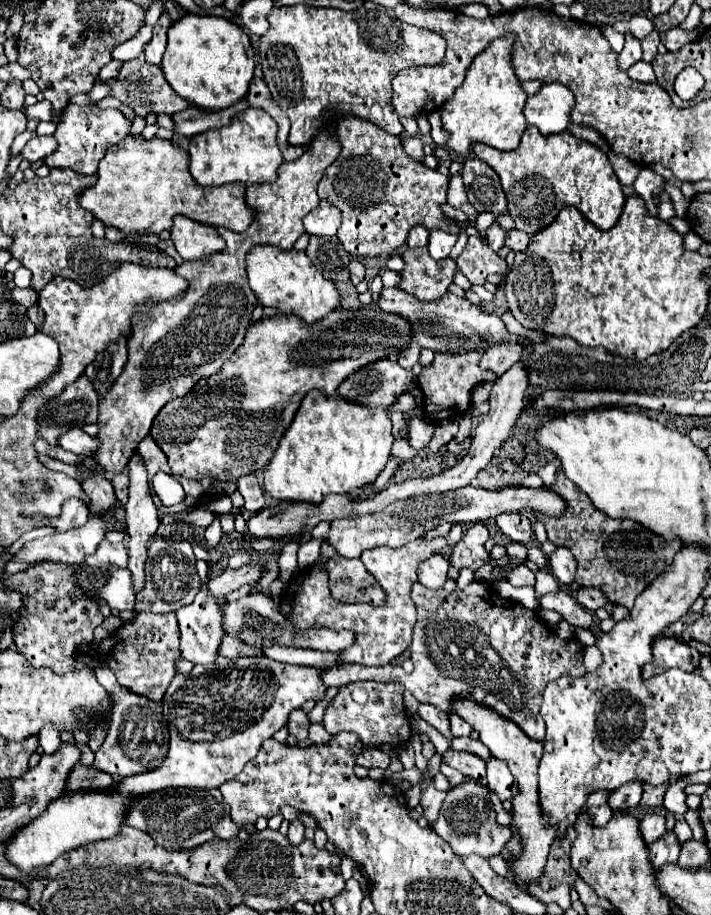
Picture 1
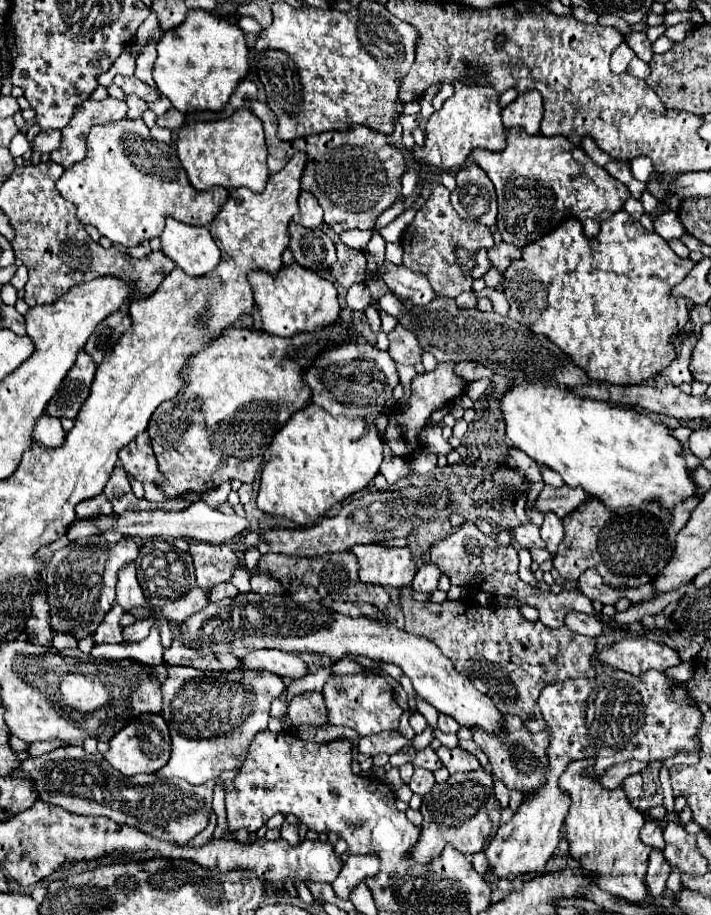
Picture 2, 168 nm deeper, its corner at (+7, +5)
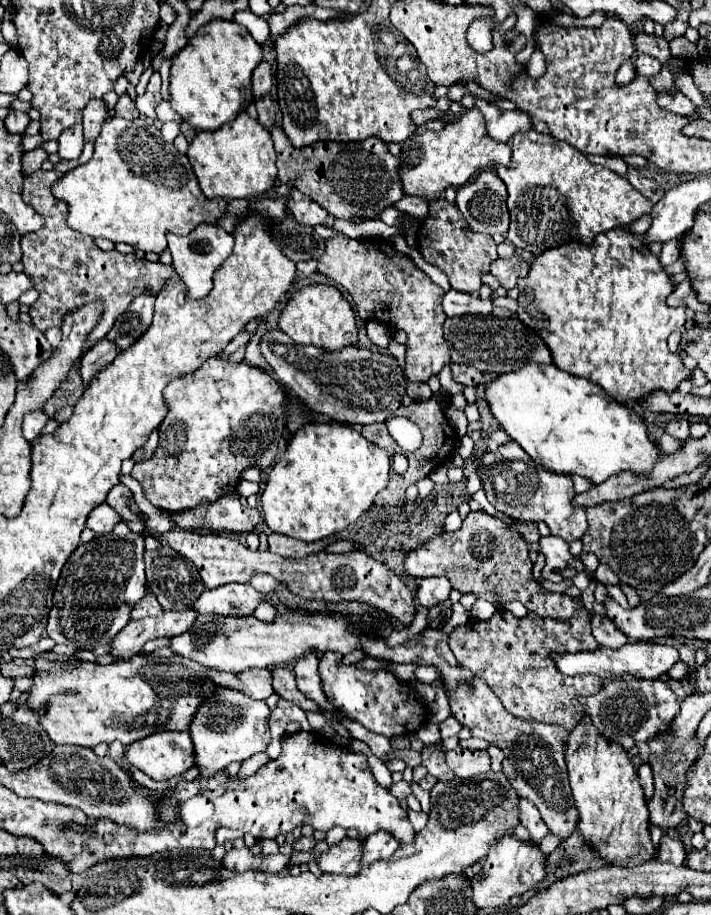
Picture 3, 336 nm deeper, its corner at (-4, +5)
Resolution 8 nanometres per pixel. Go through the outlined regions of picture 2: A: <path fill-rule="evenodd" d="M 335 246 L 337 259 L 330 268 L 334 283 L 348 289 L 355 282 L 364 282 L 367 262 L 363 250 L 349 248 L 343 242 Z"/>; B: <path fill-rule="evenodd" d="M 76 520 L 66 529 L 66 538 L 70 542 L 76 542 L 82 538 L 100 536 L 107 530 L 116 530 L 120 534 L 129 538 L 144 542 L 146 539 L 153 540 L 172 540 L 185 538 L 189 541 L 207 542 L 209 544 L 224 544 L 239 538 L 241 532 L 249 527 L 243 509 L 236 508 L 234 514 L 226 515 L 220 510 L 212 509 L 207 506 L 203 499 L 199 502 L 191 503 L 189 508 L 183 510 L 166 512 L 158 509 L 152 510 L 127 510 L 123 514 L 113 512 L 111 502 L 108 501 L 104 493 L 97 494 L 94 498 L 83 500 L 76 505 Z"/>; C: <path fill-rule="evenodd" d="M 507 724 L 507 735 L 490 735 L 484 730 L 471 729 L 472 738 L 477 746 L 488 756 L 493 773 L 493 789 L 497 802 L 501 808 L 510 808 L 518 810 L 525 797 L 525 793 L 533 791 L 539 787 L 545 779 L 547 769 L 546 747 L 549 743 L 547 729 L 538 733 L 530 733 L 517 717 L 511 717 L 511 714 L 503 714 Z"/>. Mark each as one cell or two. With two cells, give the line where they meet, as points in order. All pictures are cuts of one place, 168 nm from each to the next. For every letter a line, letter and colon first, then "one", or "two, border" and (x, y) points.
A: one
B: two, border (113, 513), (95, 514), (77, 517)
C: two, border (493, 775), (510, 787), (518, 789), (523, 794)

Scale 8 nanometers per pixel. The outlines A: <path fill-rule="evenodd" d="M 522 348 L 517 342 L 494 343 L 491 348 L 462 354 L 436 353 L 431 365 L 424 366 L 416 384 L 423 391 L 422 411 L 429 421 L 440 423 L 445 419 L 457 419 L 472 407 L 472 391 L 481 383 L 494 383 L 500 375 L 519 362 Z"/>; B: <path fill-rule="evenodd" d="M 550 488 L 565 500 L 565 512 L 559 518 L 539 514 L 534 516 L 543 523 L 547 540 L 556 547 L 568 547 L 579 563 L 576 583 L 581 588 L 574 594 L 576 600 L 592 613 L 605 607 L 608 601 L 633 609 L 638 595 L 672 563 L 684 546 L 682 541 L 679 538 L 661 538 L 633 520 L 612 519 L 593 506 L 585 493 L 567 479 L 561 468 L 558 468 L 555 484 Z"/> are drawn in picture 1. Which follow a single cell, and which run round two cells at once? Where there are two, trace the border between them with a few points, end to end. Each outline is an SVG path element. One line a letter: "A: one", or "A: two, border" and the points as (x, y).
A: two, border (485, 348), (478, 365), (483, 369), (491, 370), (497, 377)
B: two, border (581, 588), (597, 587), (603, 591), (608, 600)

